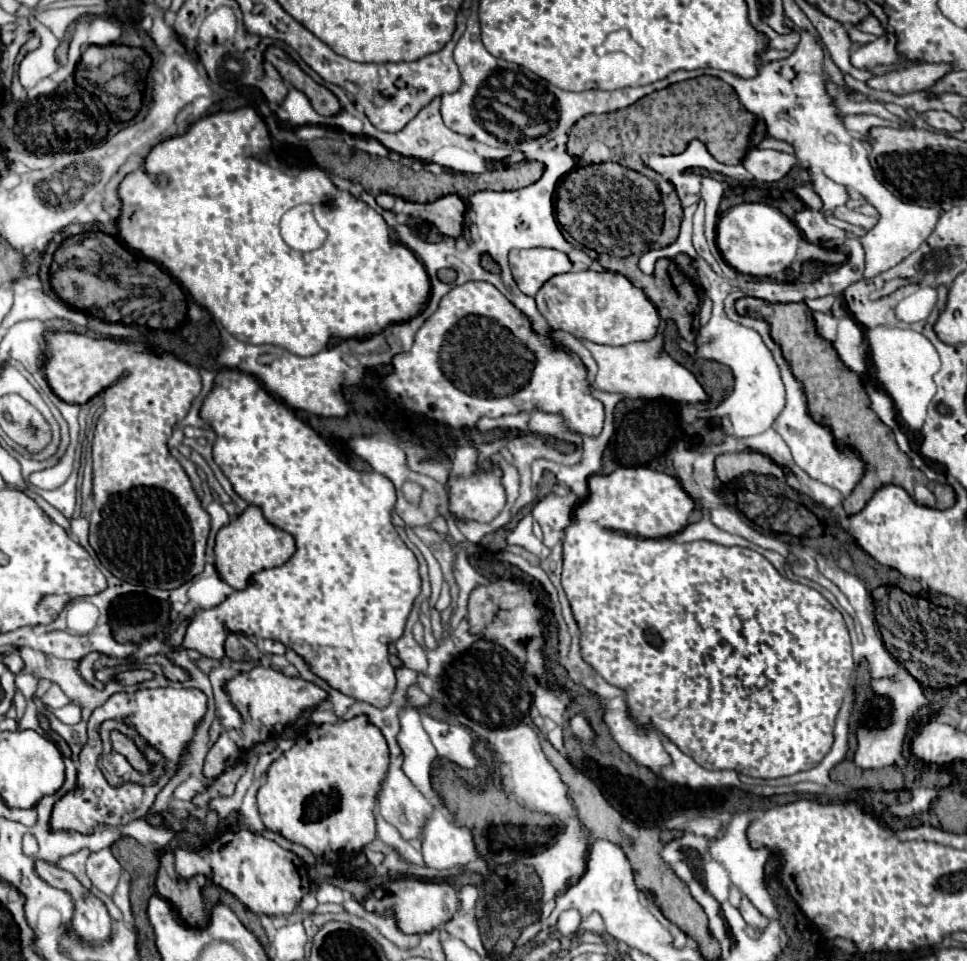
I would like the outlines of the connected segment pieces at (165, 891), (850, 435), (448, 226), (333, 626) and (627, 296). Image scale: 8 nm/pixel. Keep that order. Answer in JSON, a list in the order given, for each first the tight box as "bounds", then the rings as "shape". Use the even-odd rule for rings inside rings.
[{"bounds":[156,852,208,928],"shape":[[[164,852],[160,860],[156,890],[168,902],[172,902],[180,920],[190,924],[190,928],[204,928],[208,922],[200,890],[206,884],[206,876],[198,874],[190,880],[182,880],[174,868],[174,852]]]},{"bounds":[766,302,930,516],"shape":[[[790,302],[790,304],[774,304],[774,312],[766,316],[772,338],[782,346],[786,360],[792,364],[794,376],[804,384],[804,392],[808,396],[810,414],[816,422],[822,422],[834,430],[834,436],[844,444],[850,444],[854,450],[860,452],[862,460],[866,462],[866,474],[854,492],[844,500],[844,510],[848,516],[858,514],[870,496],[886,484],[902,486],[910,492],[914,484],[930,484],[924,472],[914,468],[912,460],[898,448],[894,440],[894,432],[874,416],[870,408],[870,400],[866,396],[866,388],[862,382],[862,374],[850,372],[842,360],[838,360],[838,352],[830,340],[822,338],[816,330],[816,322],[812,318],[812,310],[804,302]]]},{"bounds":[376,194,464,238],"shape":[[[380,194],[376,196],[376,202],[392,212],[402,212],[406,216],[418,216],[422,220],[432,222],[442,236],[458,238],[462,232],[462,222],[464,222],[464,202],[456,194],[442,196],[436,202],[430,204],[418,204],[404,200],[400,196],[392,194]]]},{"bounds":[182,370,420,708],"shape":[[[222,370],[216,382],[218,386],[206,396],[200,412],[216,432],[214,462],[240,498],[260,506],[268,522],[296,538],[296,552],[286,564],[254,574],[246,590],[234,592],[220,606],[196,612],[182,646],[206,658],[222,660],[228,630],[280,640],[304,656],[312,672],[332,688],[376,708],[386,708],[396,688],[394,668],[388,662],[388,644],[402,636],[412,602],[420,594],[418,560],[392,524],[392,510],[396,506],[394,484],[384,474],[354,470],[340,458],[338,450],[286,408],[286,404],[272,398],[254,376]]]},{"bounds":[536,272,660,346],"shape":[[[568,272],[550,278],[536,294],[536,304],[550,328],[564,330],[574,334],[576,338],[608,344],[608,346],[624,346],[632,342],[652,340],[660,326],[658,308],[650,304],[648,296],[630,284],[630,280],[618,272]],[[604,296],[606,306],[598,308],[596,298]]]}]

